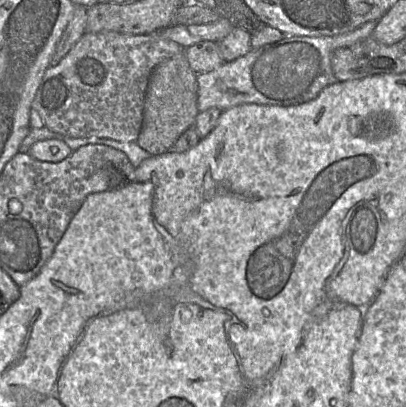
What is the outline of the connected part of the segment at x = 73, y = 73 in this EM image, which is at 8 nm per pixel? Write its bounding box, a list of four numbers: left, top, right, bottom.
[32,32,183,141]

